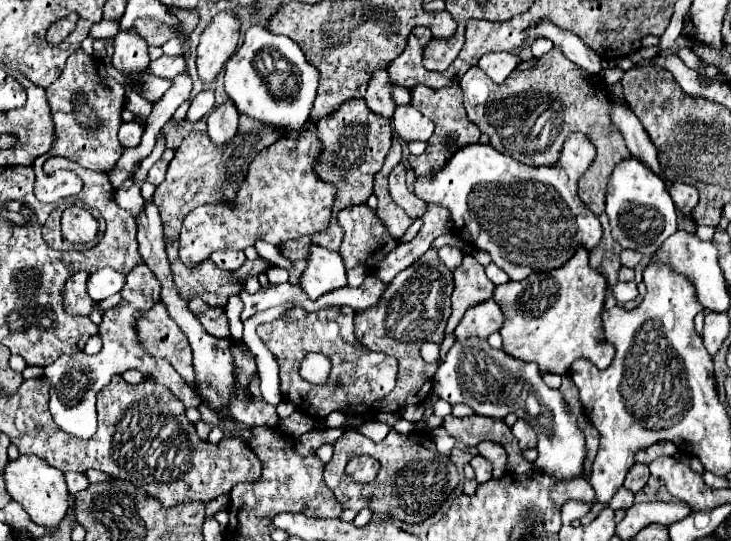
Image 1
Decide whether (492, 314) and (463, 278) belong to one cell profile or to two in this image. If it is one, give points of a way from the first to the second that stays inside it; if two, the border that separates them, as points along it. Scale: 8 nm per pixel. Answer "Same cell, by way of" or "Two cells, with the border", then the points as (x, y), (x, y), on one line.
Two cells, with the border (453, 333), (460, 324), (464, 313), (470, 307), (480, 304), (480, 301), (492, 298)

